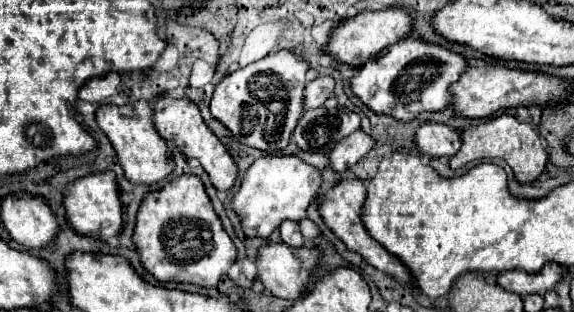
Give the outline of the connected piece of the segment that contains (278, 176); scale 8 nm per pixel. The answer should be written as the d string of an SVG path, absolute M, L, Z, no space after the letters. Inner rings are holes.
M262 156L248 168L238 194L234 196L234 210L242 220L246 236L260 236L268 240L282 224L282 220L306 218L308 206L316 200L322 186L322 172L298 156Z

